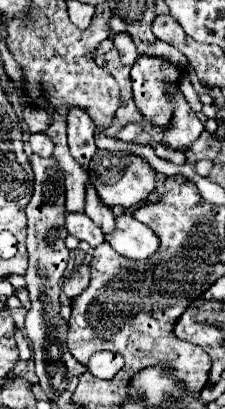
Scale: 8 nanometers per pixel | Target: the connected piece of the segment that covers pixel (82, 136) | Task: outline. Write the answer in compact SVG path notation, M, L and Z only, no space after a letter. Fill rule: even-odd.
M71 106L69 114L67 114L69 148L71 148L73 158L83 166L89 164L91 156L97 150L93 134L95 134L95 124L87 116L87 112L83 112L83 108L79 108L79 106Z

